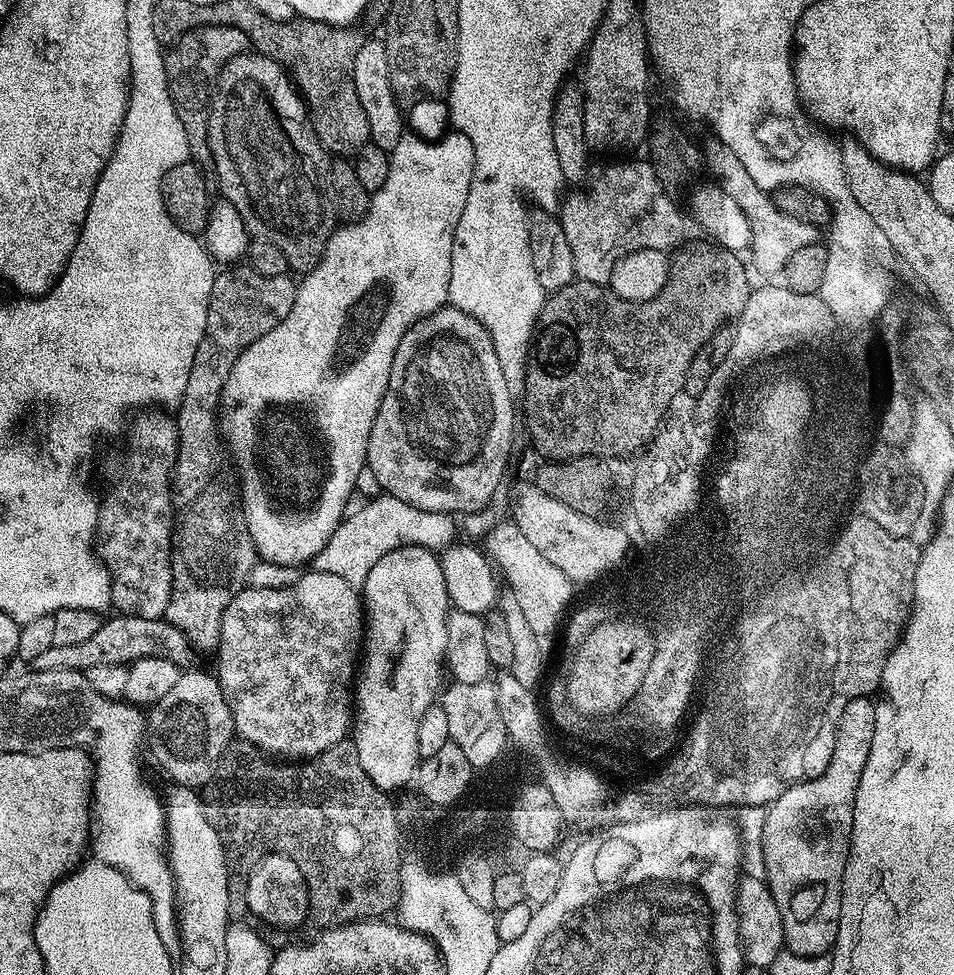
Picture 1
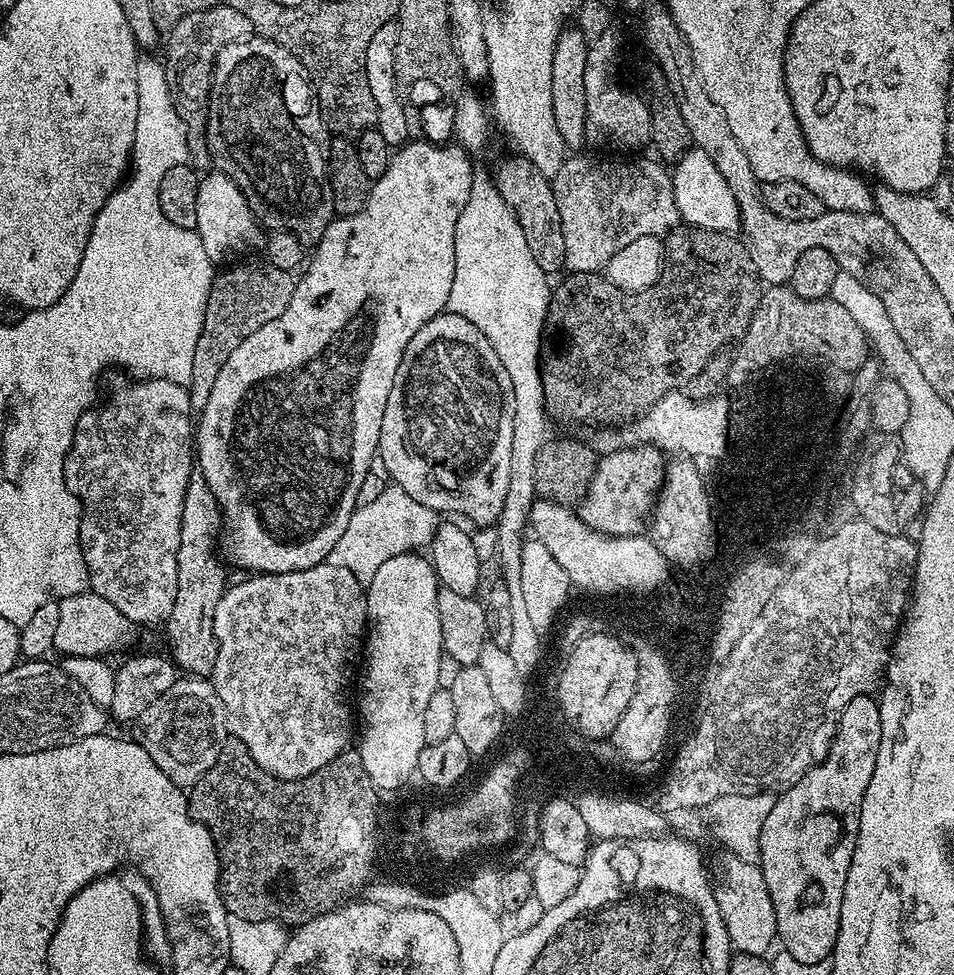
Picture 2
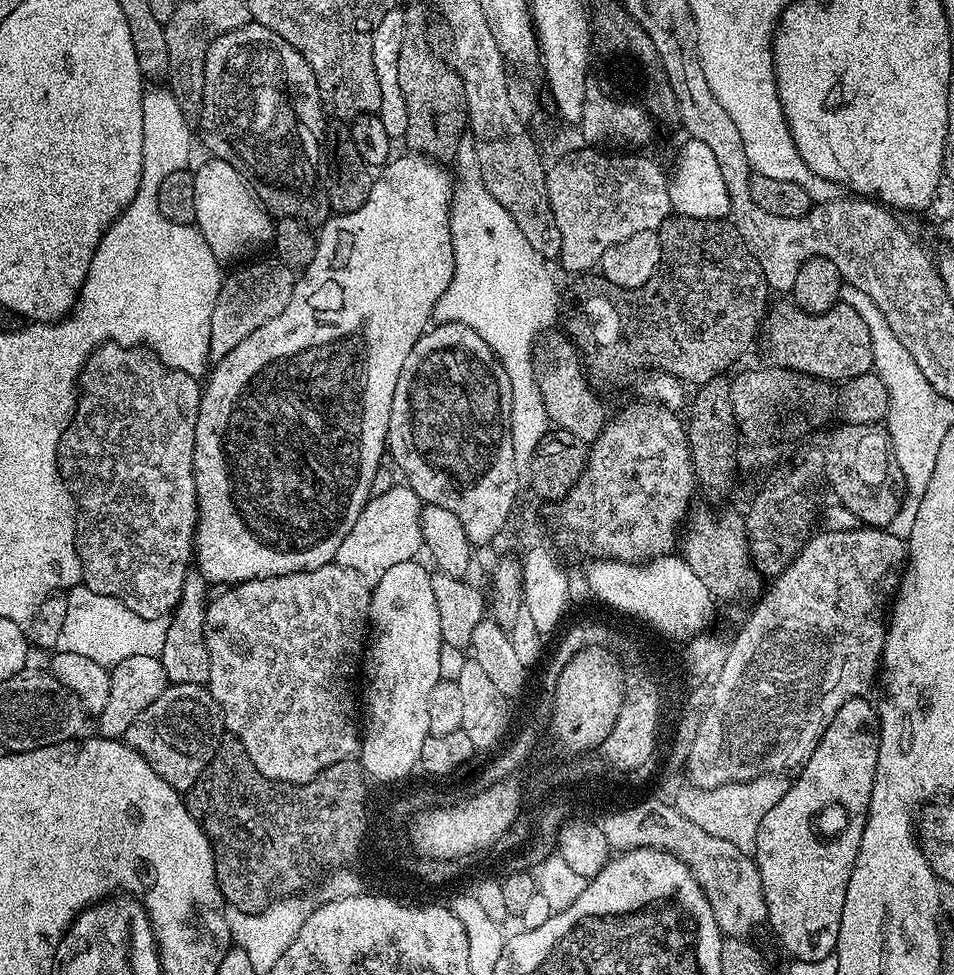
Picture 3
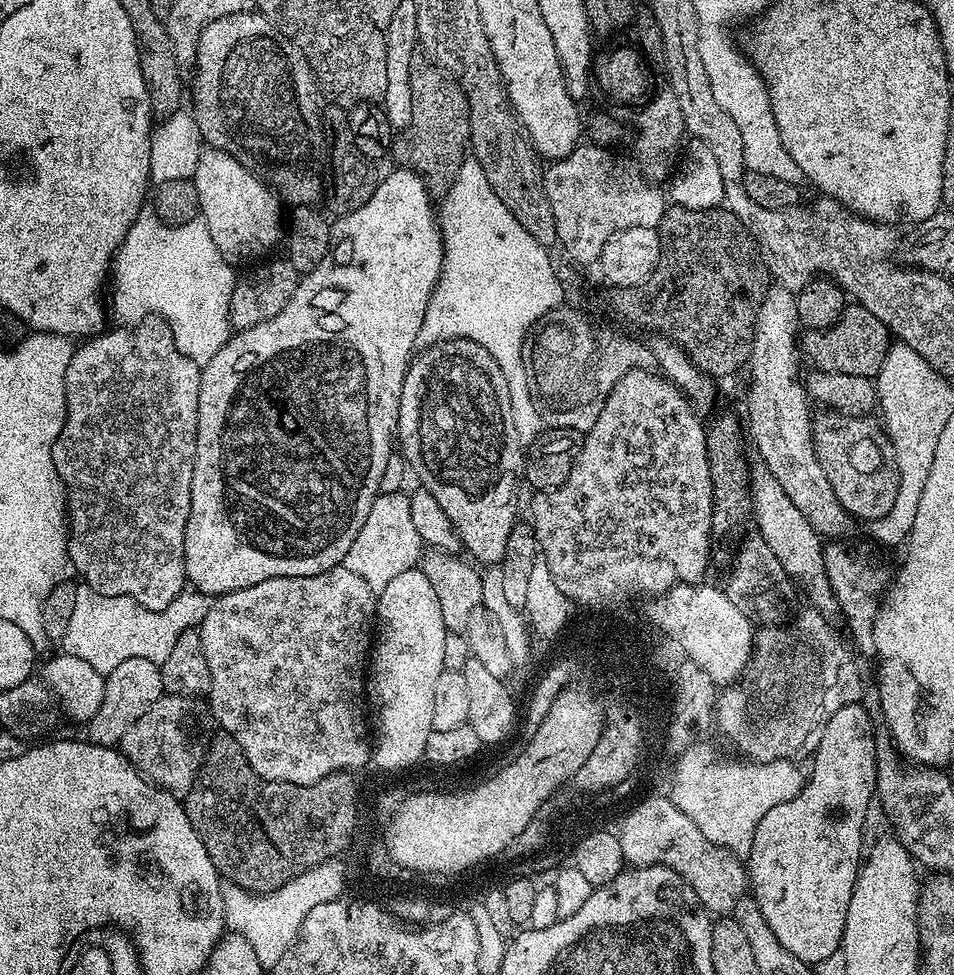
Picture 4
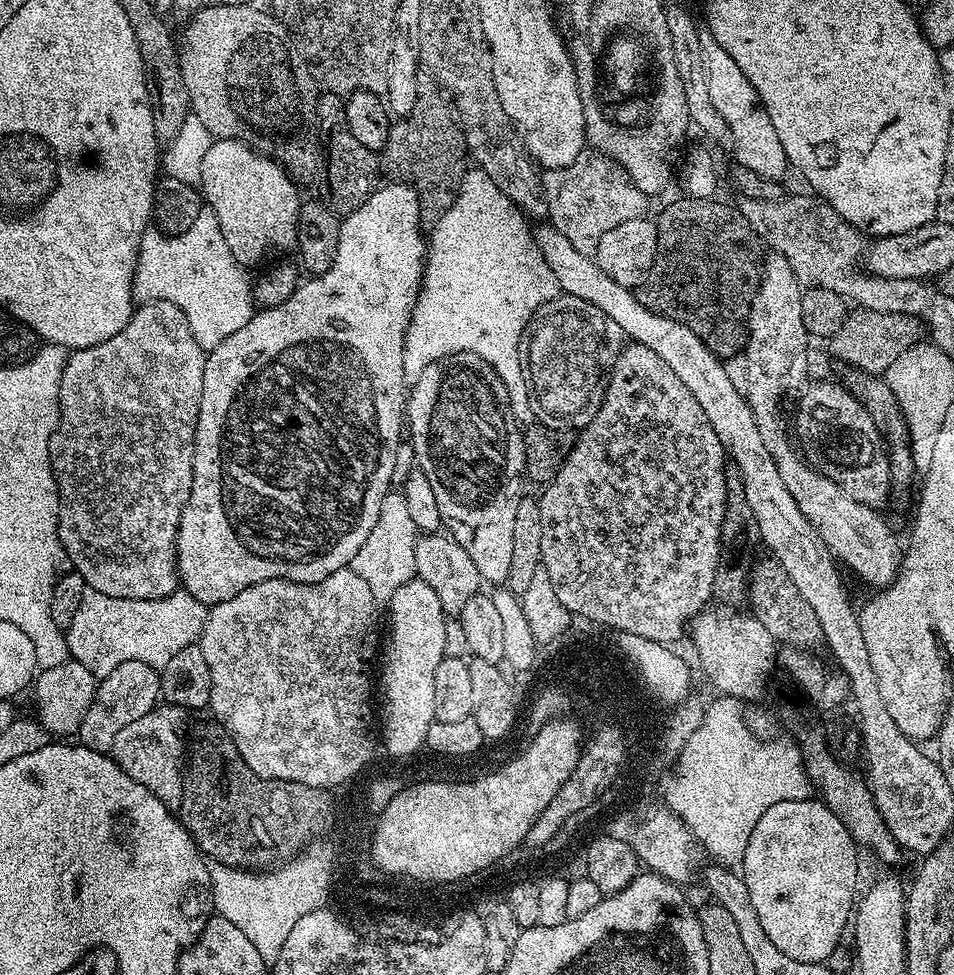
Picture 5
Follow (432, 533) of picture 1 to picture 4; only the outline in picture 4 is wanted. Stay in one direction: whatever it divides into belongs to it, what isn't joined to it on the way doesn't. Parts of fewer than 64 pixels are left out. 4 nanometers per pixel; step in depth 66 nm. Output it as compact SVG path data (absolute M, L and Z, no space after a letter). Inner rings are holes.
M384 490L376 497L374 506L370 506L370 514L366 514L366 522L362 522L358 538L354 538L350 550L344 555L343 567L354 570L354 574L358 574L358 578L362 578L362 582L378 594L394 578L398 578L398 574L406 574L406 570L421 563L420 548L422 541L410 515L408 496Z

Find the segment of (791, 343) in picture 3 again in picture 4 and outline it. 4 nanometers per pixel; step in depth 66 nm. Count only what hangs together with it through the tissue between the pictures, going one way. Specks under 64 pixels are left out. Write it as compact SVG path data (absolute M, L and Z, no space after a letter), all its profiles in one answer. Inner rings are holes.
M852 302L845 307L844 313L834 322L834 326L820 330L808 330L802 336L802 352L813 360L815 367L826 372L860 375L875 378L880 372L882 362L890 347L890 333L870 310Z

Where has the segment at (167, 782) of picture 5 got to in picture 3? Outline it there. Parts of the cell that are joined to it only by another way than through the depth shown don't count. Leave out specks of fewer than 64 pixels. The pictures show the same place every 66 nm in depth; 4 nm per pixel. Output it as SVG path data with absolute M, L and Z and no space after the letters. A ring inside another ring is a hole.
M169 684L142 714L126 730L123 739L162 778L170 782L174 791L187 794L200 780L200 775L211 765L220 745L220 737L225 735L224 717L211 692L203 684Z

